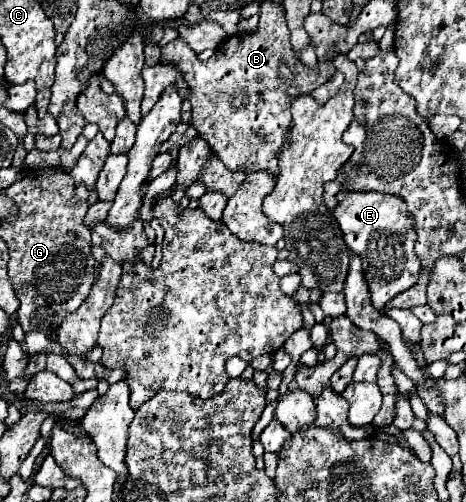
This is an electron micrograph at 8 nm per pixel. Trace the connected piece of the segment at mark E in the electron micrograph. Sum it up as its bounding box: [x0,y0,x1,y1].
[333,192,421,310]

